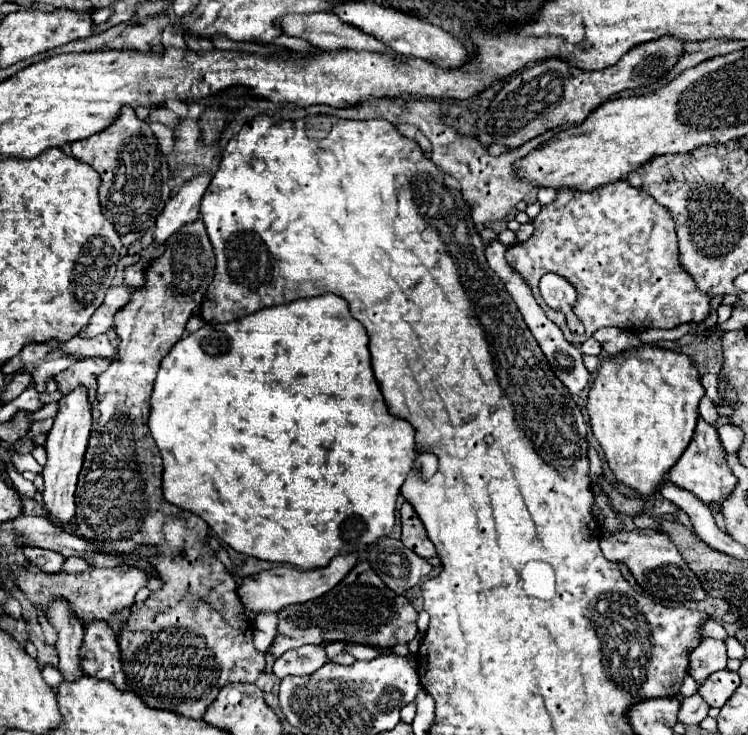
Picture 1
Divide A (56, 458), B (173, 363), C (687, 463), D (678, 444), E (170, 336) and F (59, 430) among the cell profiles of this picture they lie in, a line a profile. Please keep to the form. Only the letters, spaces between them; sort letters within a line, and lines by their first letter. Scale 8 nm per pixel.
A F
B
C
D
E

